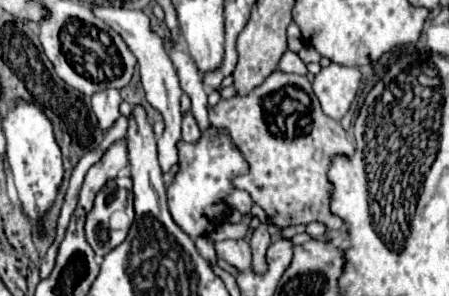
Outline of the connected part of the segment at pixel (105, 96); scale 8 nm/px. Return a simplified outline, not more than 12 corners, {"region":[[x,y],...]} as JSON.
{"region":[[114,89],[92,97],[98,127],[106,133],[120,117],[122,99]]}

